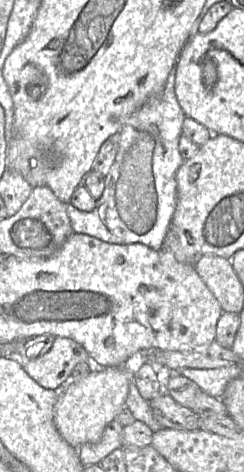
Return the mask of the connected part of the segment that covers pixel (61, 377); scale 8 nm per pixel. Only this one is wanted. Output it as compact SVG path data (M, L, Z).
M56 337L51 349L35 359L21 361L27 374L41 387L59 390L69 381L74 367L81 362L90 364L89 354L76 341Z

